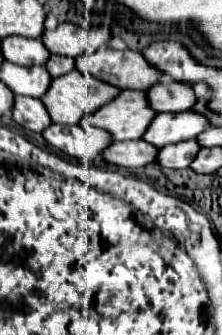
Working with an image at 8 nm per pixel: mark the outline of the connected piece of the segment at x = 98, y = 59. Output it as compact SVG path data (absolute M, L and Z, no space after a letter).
M97 49L77 57L77 69L119 89L151 89L161 79L159 69L151 69L141 51L135 49Z

